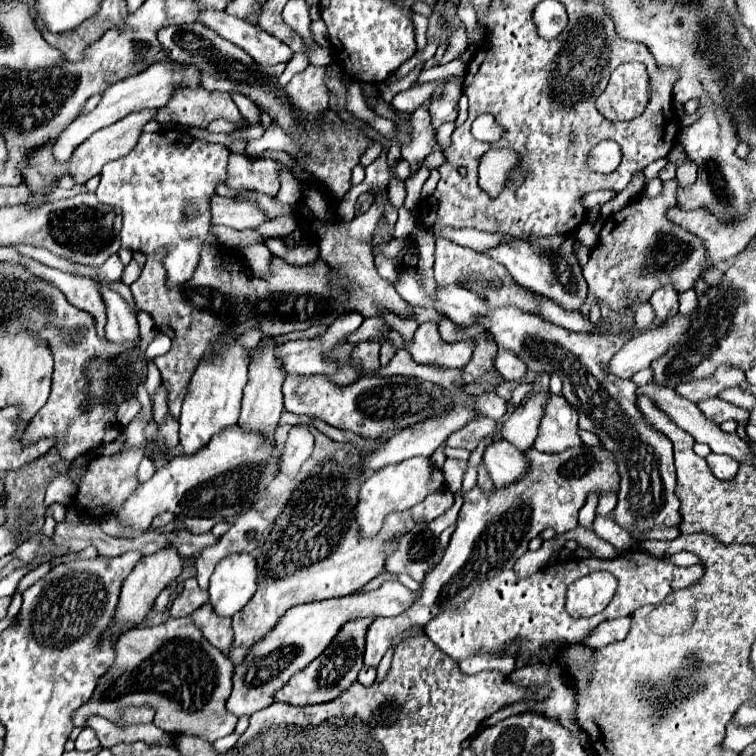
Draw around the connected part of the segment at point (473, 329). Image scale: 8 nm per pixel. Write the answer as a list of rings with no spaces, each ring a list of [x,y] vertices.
[[[442,315],[438,331],[443,341],[450,344],[456,343],[457,341],[467,337],[475,338],[483,333],[488,333],[481,325],[460,328],[454,325],[453,322],[445,315]]]

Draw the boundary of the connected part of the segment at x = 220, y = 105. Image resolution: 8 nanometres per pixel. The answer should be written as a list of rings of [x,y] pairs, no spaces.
[[[177,87],[165,107],[161,107],[155,115],[155,121],[167,123],[187,123],[193,127],[207,127],[215,119],[239,121],[241,113],[233,103],[229,93],[207,91],[203,87]]]

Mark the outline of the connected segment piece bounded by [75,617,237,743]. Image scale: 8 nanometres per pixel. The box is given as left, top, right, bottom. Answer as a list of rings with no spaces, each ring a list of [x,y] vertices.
[[[169,617],[157,627],[137,627],[117,639],[115,661],[99,679],[91,699],[75,711],[75,725],[85,727],[91,715],[101,715],[119,725],[121,707],[149,705],[157,711],[155,725],[159,729],[177,735],[201,735],[213,743],[237,725],[237,717],[225,711],[231,675],[233,663],[193,627],[189,617]]]

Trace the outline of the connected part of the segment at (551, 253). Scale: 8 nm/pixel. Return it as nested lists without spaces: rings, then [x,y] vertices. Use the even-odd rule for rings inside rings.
[[[553,237],[553,239],[519,239],[513,243],[503,243],[495,249],[489,249],[487,255],[499,263],[505,265],[505,269],[511,273],[511,277],[525,289],[535,291],[537,299],[541,295],[541,317],[549,319],[551,323],[557,323],[569,331],[577,333],[595,333],[595,325],[581,317],[577,311],[587,297],[587,283],[581,273],[581,267],[573,255],[573,237]],[[555,303],[559,307],[555,307]],[[561,307],[565,311],[561,311]]]

